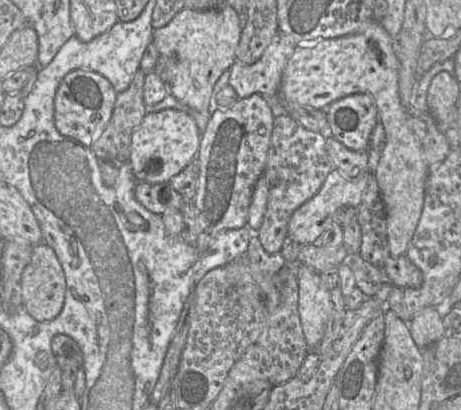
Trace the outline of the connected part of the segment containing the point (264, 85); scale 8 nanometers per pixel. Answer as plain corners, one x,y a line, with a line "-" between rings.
279,30
257,62
247,65
236,59
231,66
228,84
233,87
238,98
246,98
253,94
260,94
264,97
280,95
282,73
296,46
291,35

